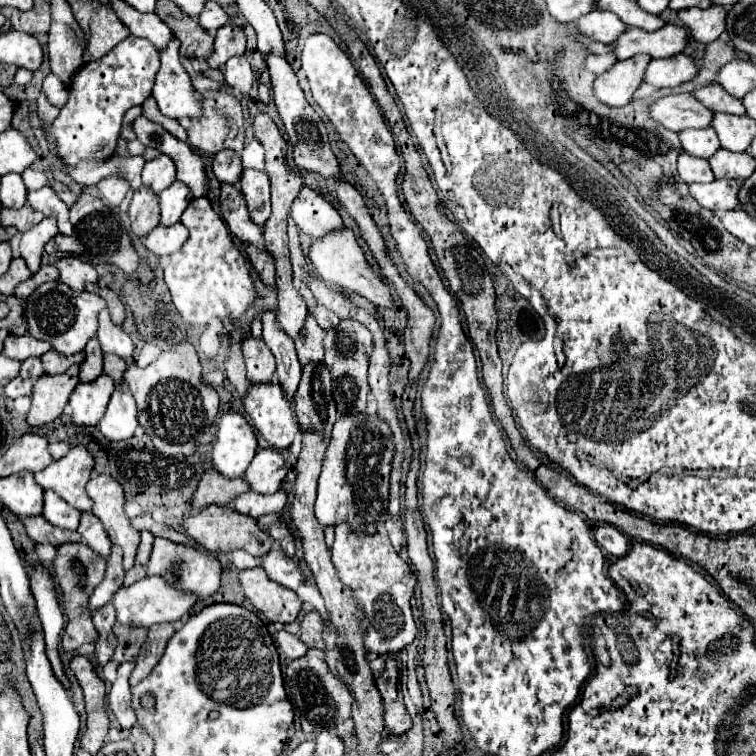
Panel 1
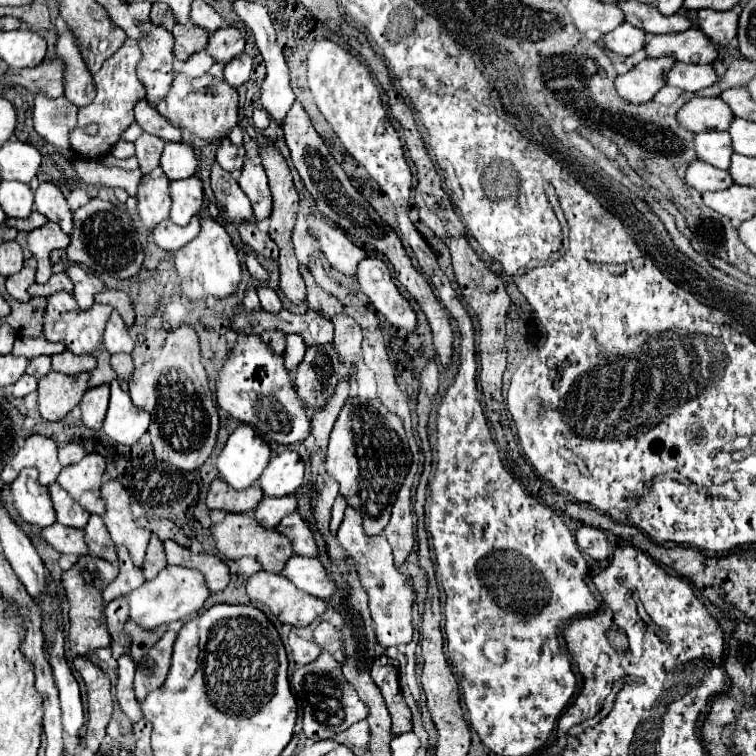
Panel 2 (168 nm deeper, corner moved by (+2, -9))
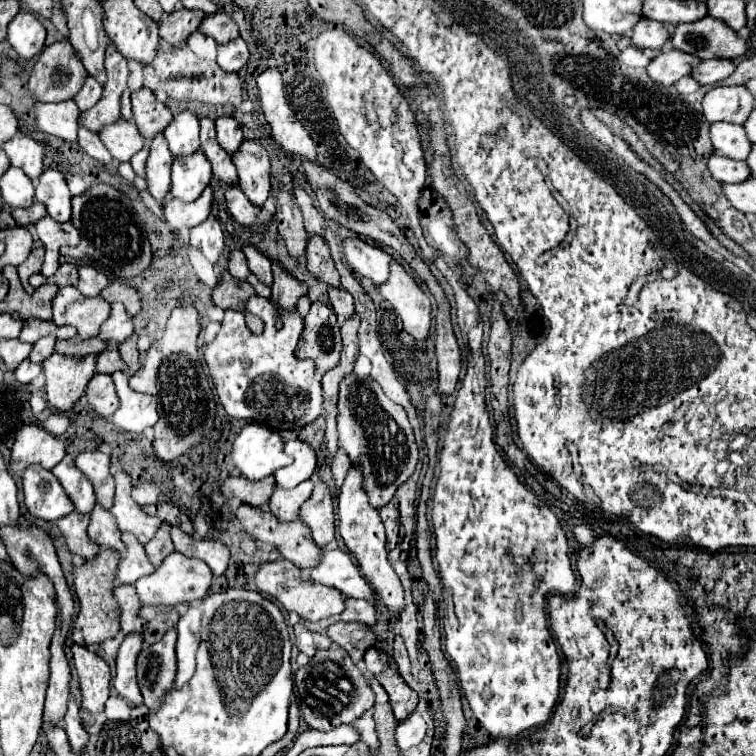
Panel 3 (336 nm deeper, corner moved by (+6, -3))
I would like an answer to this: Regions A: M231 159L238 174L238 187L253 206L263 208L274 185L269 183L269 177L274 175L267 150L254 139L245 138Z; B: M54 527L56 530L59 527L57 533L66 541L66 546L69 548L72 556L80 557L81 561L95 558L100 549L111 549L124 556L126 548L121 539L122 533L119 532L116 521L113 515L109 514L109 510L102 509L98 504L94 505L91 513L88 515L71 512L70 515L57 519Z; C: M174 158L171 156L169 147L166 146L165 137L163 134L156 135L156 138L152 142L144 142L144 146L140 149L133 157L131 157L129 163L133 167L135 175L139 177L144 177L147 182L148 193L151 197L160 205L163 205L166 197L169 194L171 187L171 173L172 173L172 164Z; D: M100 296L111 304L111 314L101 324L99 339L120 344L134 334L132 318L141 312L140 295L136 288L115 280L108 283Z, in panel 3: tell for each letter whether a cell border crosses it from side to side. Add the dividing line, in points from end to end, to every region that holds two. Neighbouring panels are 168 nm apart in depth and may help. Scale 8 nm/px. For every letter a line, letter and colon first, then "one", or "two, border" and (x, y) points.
A: one
B: two, border (88, 515), (89, 521), (86, 534), (100, 548)
C: two, border (150, 142), (149, 152), (144, 164), (144, 176)
D: two, border (111, 304), (116, 301), (119, 302), (132, 317)

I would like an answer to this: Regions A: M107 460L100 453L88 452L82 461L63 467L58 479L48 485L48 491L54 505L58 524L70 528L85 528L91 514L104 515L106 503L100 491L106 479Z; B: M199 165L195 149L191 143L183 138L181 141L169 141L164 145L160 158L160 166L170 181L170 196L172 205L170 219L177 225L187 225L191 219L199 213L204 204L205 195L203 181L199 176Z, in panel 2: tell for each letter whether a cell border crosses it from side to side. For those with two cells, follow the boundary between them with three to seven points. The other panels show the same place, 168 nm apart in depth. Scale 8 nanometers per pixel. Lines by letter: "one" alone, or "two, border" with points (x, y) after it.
A: two, border (55, 482), (74, 499), (92, 513)
B: two, border (198, 173), (196, 172), (191, 176), (170, 181)

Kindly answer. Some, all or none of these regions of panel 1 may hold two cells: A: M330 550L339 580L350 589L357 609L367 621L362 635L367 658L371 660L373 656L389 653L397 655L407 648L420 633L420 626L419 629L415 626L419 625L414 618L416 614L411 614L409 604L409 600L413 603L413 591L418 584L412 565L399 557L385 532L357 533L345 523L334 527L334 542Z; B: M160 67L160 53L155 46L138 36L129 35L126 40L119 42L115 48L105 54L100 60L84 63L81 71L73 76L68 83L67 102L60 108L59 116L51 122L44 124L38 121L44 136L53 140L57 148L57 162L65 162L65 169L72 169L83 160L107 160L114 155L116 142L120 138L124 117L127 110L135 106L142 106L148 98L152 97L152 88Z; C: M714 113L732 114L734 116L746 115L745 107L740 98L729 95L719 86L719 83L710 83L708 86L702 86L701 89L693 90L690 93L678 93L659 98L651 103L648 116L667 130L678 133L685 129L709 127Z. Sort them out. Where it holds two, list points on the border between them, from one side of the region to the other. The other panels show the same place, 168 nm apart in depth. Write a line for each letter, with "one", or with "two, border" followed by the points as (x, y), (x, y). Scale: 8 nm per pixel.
A: one
B: one
C: two, border (689, 95), (692, 95), (713, 113)

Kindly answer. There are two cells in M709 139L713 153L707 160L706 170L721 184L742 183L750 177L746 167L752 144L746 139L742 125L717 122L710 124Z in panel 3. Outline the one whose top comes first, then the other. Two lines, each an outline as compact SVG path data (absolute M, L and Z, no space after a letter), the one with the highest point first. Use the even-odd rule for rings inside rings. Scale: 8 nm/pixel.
M717 122L710 124L709 139L716 155L737 161L746 160L752 144L746 139L742 125Z
M715 152L707 160L706 170L715 181L721 184L742 183L750 177L749 167L746 167L746 160L737 161L716 155Z

